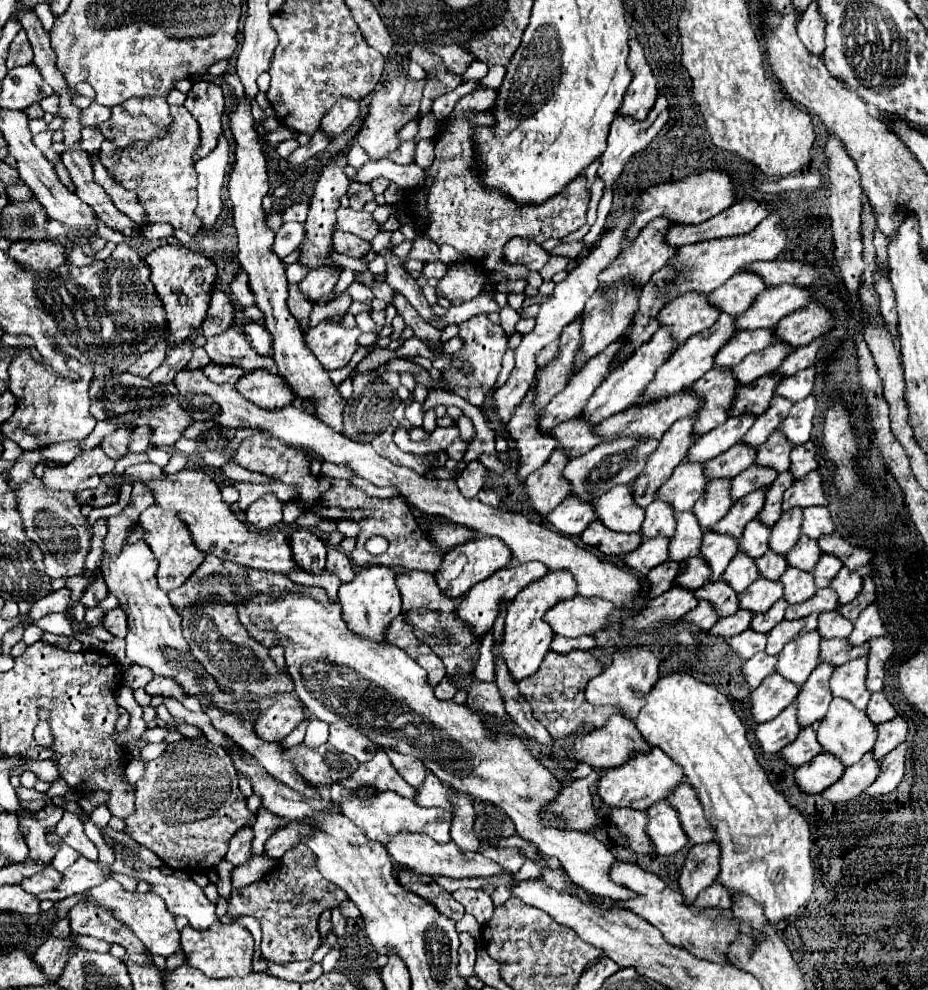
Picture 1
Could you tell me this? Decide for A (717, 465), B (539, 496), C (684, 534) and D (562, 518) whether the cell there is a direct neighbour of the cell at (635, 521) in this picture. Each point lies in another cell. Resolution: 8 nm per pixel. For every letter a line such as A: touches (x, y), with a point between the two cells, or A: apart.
A: apart
B: apart
C: apart
D: touches (593, 510)

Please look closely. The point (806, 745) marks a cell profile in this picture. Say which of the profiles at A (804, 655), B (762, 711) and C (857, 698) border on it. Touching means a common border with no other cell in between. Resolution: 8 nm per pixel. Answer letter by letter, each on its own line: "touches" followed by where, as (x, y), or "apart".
A: apart
B: apart
C: apart

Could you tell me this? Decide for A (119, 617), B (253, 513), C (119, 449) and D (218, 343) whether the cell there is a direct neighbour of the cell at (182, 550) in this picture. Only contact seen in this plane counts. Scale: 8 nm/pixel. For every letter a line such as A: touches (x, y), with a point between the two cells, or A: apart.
A: apart
B: apart
C: apart
D: apart

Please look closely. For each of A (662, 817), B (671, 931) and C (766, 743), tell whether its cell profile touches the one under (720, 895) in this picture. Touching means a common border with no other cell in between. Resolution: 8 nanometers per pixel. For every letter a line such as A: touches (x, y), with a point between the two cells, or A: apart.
A: apart
B: touches (707, 909)
C: apart

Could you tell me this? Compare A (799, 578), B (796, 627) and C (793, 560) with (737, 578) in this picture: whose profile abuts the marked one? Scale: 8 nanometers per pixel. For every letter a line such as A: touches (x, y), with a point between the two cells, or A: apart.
A: apart
B: apart
C: apart

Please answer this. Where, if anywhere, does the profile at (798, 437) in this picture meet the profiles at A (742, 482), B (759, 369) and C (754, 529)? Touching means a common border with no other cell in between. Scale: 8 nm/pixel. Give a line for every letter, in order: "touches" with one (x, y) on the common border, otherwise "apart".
A: apart
B: apart
C: apart

